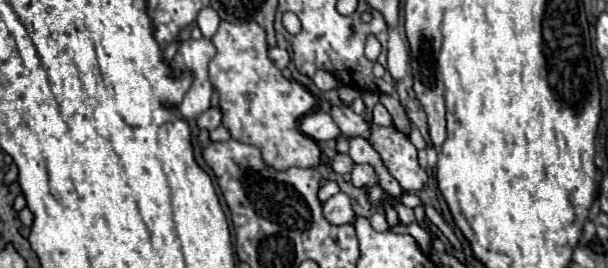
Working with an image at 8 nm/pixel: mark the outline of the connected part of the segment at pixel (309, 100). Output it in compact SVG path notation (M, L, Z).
M222 21L218 31L212 37L216 47L216 57L210 61L210 83L218 91L220 97L220 111L222 111L222 125L230 131L232 139L240 143L258 145L262 149L262 159L276 171L288 167L316 167L320 163L320 149L316 141L308 135L298 131L298 121L308 115L316 105L316 97L296 81L286 79L274 63L268 59L268 45L266 45L266 31L254 23L228 23Z

